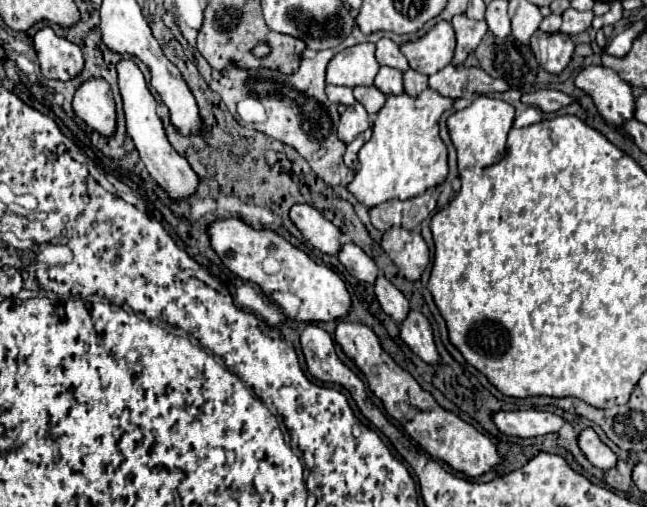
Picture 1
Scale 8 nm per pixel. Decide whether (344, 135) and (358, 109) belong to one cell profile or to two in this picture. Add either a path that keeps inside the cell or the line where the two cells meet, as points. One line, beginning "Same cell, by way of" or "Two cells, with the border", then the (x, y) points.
Same cell, by way of (360, 116)

